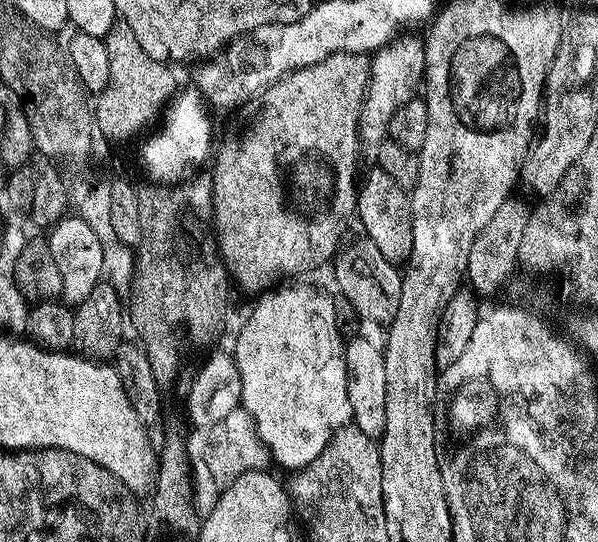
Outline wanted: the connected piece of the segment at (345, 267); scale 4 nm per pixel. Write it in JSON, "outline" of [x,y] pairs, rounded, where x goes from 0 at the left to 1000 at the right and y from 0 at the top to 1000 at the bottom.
{"outline":[[[600,437],[594,448],[580,446],[557,480],[564,535],[594,566],[604,590],[657,598],[662,577],[676,561],[676,507],[671,498],[619,441]]]}

